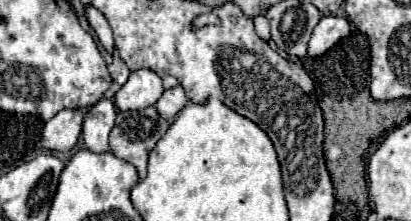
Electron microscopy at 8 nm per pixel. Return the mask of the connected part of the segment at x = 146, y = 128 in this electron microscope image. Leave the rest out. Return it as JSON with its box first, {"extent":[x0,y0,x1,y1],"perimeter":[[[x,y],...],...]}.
{"extent":[109,106,169,180],"perimeter":[[[153,106],[135,112],[117,112],[115,126],[109,134],[109,150],[133,164],[139,172],[139,180],[147,174],[149,150],[169,128],[169,120],[163,120]]]}

